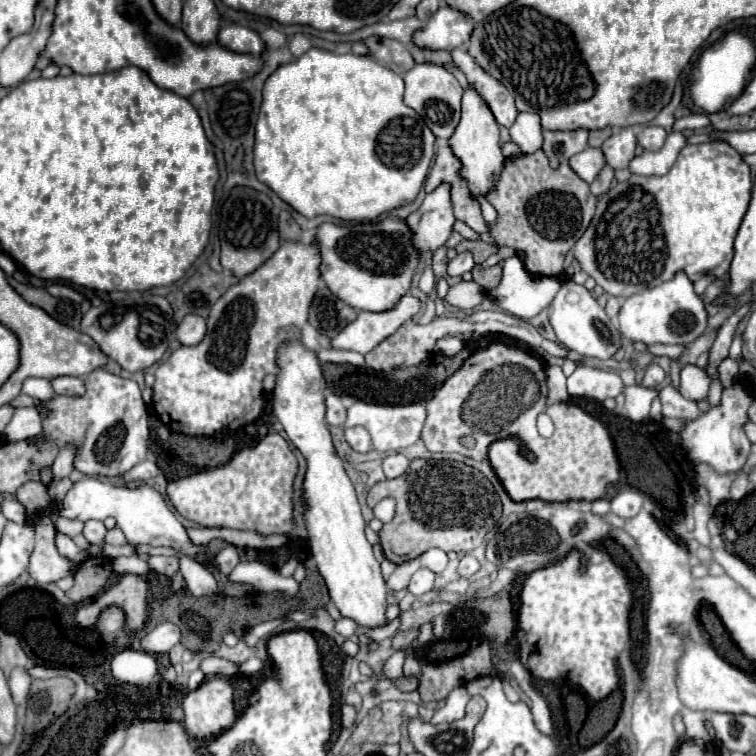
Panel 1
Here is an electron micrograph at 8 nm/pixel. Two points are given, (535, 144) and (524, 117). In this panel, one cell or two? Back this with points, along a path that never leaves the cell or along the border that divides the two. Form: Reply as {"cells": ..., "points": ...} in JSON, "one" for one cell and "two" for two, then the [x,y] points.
{"cells":"one","points":[[527,131]]}

